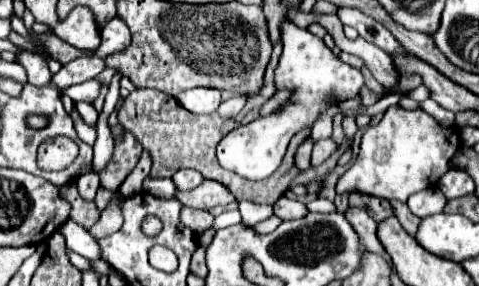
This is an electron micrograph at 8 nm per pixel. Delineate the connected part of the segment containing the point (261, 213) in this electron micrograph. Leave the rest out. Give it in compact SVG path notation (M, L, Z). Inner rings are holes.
M242 201L238 205L238 209L242 213L242 223L244 225L256 225L262 219L268 219L272 215L270 205L258 205L258 203L250 203L250 201Z

